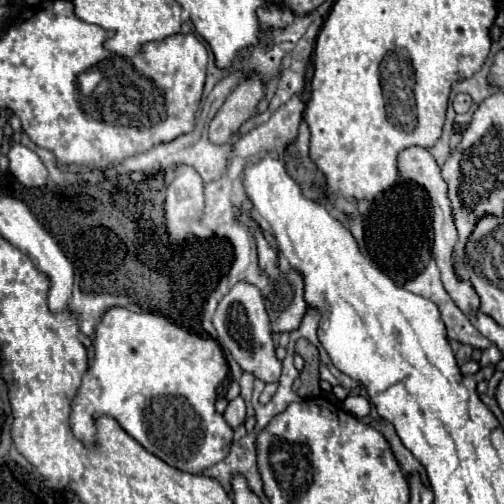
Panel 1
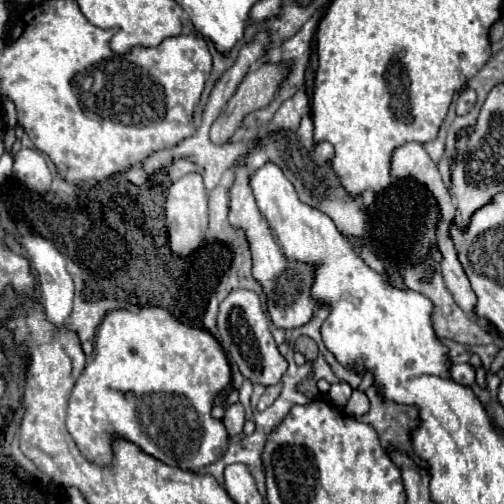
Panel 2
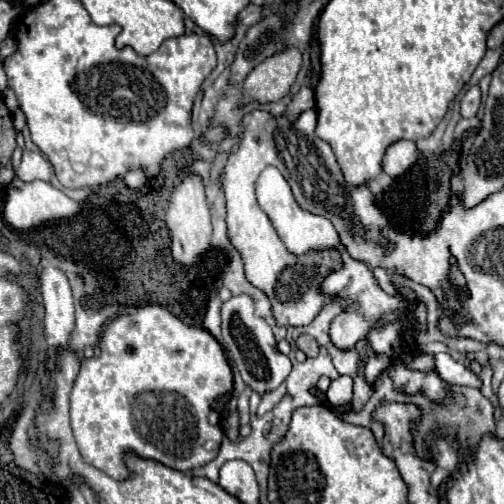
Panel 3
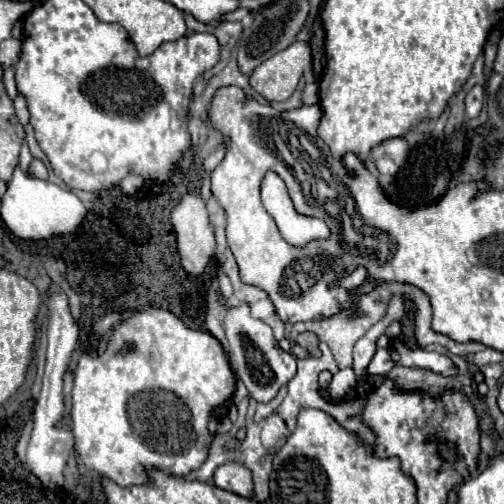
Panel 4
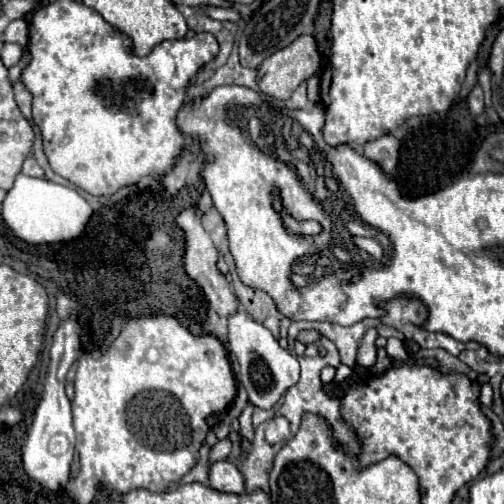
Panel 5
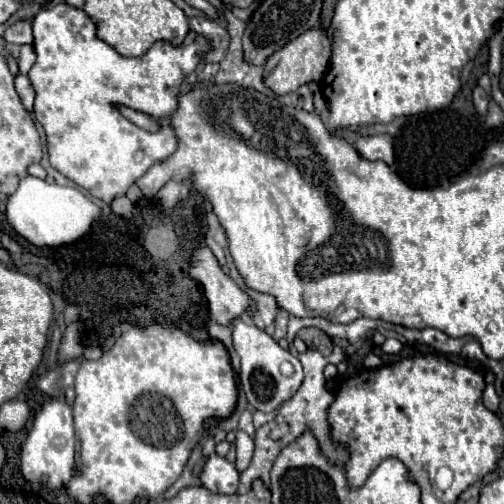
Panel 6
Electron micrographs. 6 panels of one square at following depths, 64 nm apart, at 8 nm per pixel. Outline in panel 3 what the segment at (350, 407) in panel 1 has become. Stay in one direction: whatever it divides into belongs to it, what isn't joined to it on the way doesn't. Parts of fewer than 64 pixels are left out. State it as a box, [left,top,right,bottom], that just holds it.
[352,364,372,410]

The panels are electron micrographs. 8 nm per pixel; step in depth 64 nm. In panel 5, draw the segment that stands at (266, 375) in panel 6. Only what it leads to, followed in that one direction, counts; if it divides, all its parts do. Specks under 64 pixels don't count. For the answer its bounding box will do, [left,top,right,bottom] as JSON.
[228,310,300,410]

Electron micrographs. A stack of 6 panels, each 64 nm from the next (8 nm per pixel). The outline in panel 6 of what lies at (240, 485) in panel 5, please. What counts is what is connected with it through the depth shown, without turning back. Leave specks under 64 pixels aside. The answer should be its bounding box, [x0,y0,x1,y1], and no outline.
[200,438,240,494]

